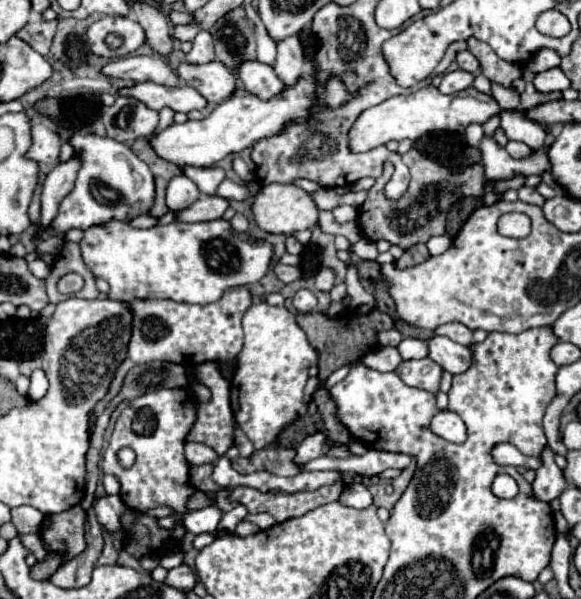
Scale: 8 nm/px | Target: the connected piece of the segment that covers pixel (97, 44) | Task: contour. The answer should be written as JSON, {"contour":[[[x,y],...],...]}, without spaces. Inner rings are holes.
{"contour":[[[104,16],[88,30],[90,50],[104,58],[118,58],[132,54],[144,44],[144,30],[130,18]]]}

